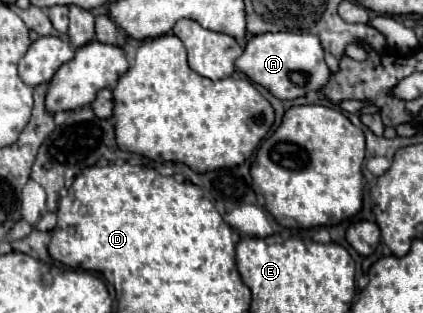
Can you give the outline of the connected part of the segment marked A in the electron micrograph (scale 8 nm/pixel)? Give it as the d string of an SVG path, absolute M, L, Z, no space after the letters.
M267 33L255 35L247 41L243 55L237 59L237 69L243 71L253 83L265 87L277 99L297 99L309 91L319 91L331 77L323 59L325 51L317 35L297 33Z

